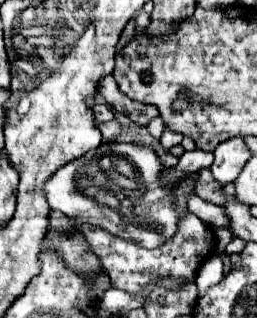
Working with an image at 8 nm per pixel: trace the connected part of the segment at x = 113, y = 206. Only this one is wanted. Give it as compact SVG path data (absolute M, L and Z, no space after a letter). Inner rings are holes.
M103 142L99 148L89 150L51 174L49 180L45 180L43 194L51 210L59 210L77 222L101 226L145 248L157 248L175 234L179 218L171 188L163 188L157 182L161 170L163 166L151 148Z

